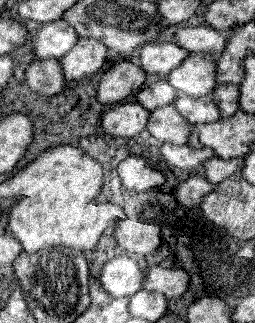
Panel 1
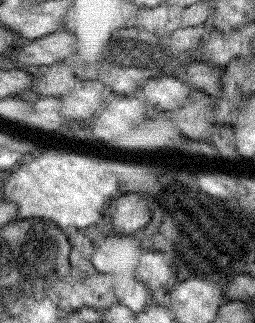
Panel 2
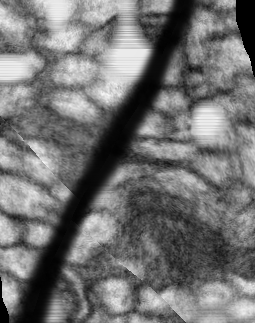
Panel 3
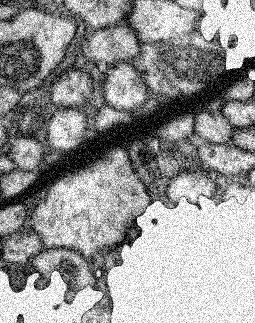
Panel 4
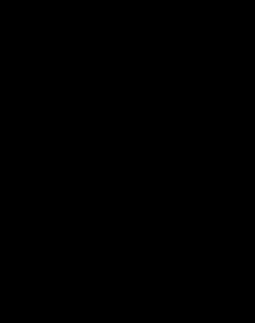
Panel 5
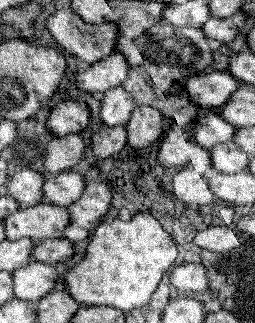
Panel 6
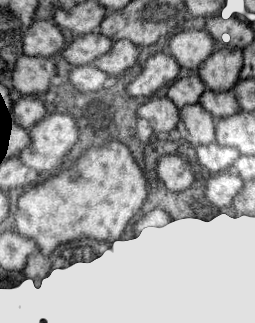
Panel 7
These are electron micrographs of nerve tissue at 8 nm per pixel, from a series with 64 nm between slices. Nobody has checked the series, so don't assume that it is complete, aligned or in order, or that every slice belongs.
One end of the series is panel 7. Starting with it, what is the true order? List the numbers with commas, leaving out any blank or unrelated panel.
7, 3, 1, 2, 4, 6

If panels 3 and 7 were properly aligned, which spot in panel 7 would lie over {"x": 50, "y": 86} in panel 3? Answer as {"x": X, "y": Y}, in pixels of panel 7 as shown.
{"x": 76, "y": 65}

